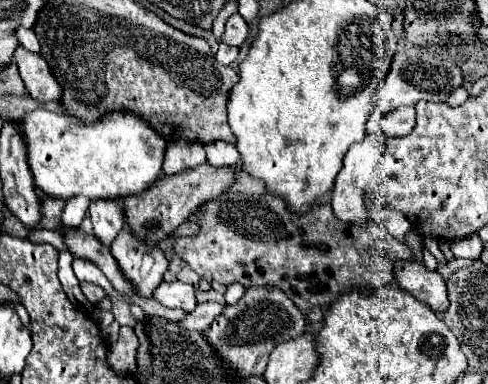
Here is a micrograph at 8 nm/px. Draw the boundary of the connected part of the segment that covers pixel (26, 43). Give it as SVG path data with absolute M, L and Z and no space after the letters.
M22 27L22 29L18 29L18 39L22 41L22 47L26 47L28 51L32 51L32 53L40 53L40 43L38 43L34 31Z

